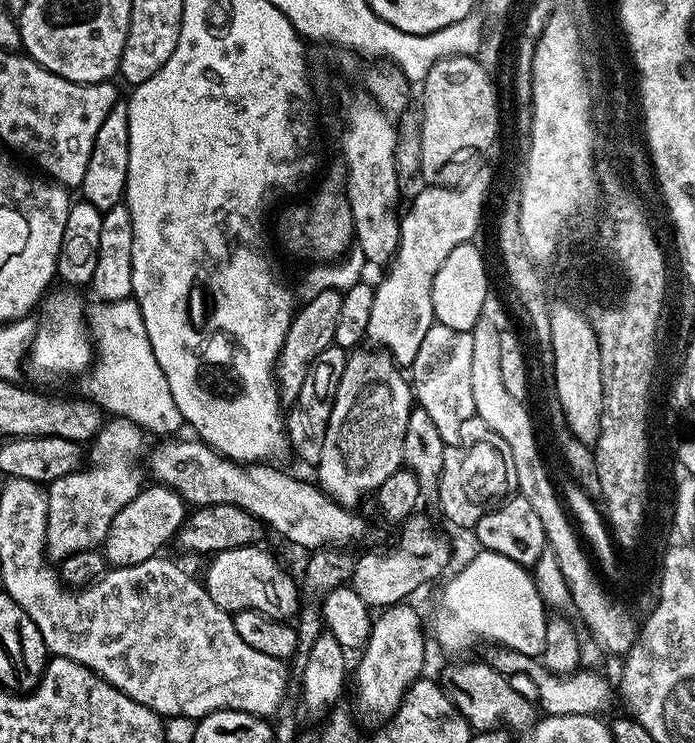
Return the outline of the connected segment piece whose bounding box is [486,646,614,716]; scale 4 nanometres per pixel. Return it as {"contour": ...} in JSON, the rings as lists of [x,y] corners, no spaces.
{"contour":[[[499,646],[487,649],[486,663],[498,674],[502,674],[522,694],[522,698],[533,702],[548,700],[549,716],[561,716],[562,714],[586,714],[587,716],[600,716],[612,704],[614,700],[614,684],[604,676],[599,676],[596,670],[577,670],[568,675],[556,675],[548,672],[540,658],[518,654],[518,650],[510,650]]]}

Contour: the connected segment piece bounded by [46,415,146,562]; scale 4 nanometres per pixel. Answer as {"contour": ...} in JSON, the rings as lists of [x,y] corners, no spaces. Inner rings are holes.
{"contour":[[[124,416],[109,420],[109,424],[108,421],[101,423],[99,432],[90,441],[92,449],[89,447],[86,452],[88,465],[47,485],[46,555],[49,561],[59,562],[70,554],[103,545],[118,512],[140,493],[145,483],[142,461],[146,456],[146,432]]]}

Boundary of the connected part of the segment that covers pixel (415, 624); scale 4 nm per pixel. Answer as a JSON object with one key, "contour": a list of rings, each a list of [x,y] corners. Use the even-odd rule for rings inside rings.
{"contour":[[[401,602],[399,604],[394,604],[390,608],[385,608],[383,611],[379,613],[373,619],[372,622],[372,632],[368,636],[368,642],[367,644],[364,645],[362,651],[359,653],[360,656],[360,661],[357,662],[355,661],[354,664],[354,672],[356,668],[356,708],[355,711],[358,713],[360,711],[360,716],[359,719],[361,721],[364,720],[369,720],[370,723],[372,724],[377,724],[376,726],[383,726],[388,723],[389,720],[391,720],[392,716],[394,713],[397,712],[400,708],[400,704],[404,701],[404,696],[406,693],[408,693],[408,688],[410,685],[413,684],[414,681],[421,679],[425,675],[424,672],[424,628],[422,625],[420,625],[420,616],[418,613],[415,612],[414,609],[411,608],[411,603],[408,602]]]}

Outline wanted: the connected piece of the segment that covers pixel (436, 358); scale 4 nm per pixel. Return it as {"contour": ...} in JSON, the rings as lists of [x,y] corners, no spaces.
{"contour":[[[432,324],[426,338],[422,338],[422,347],[418,349],[418,358],[410,366],[410,383],[415,403],[430,414],[435,429],[441,434],[444,445],[458,442],[462,422],[476,415],[474,394],[470,386],[470,365],[474,338],[471,332],[450,330],[450,326]]]}

